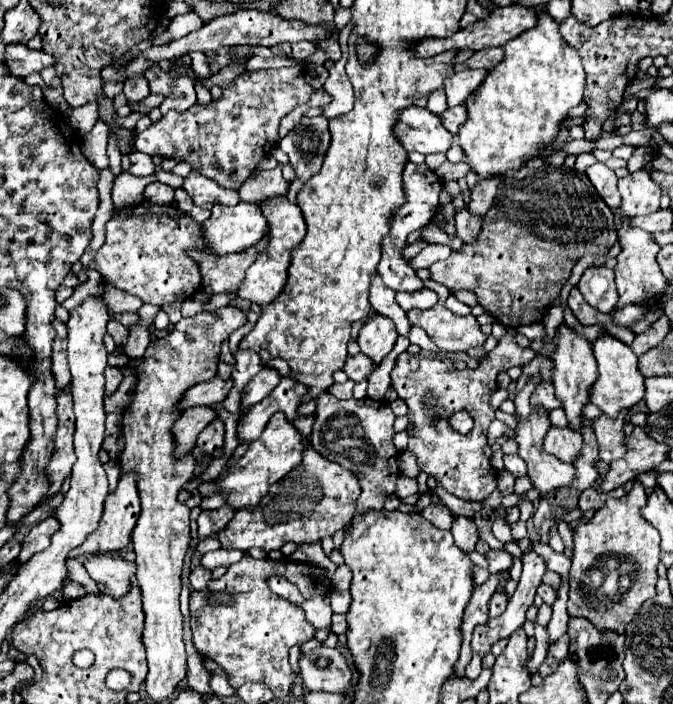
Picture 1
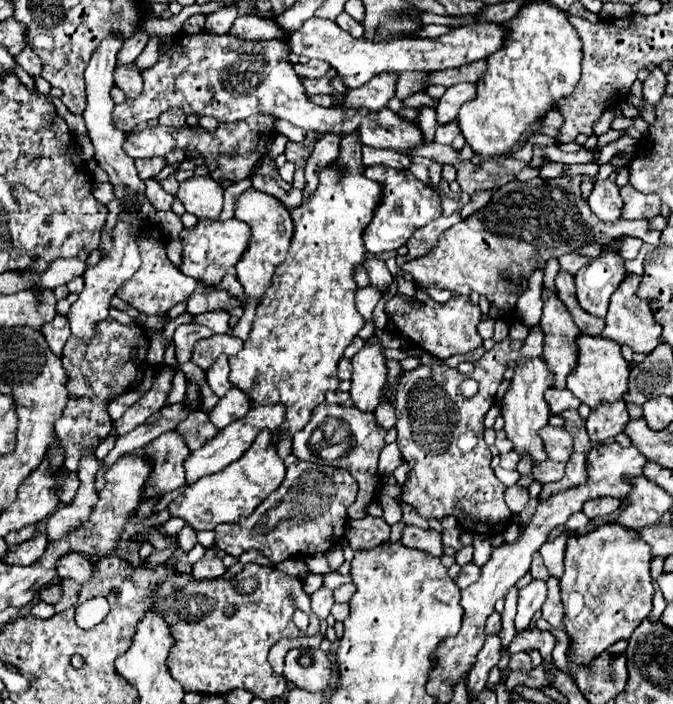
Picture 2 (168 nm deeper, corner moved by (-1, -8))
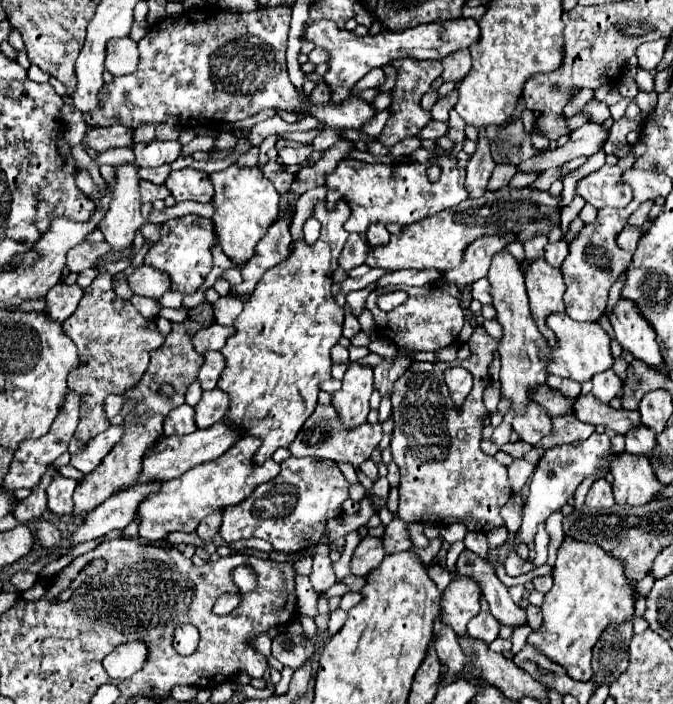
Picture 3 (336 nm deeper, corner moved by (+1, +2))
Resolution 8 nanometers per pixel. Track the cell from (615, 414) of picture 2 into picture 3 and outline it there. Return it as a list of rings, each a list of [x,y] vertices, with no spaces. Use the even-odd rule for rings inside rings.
[[[613,370],[601,372],[593,376],[593,396],[605,404],[609,404],[623,388],[623,382],[619,380],[619,376]]]

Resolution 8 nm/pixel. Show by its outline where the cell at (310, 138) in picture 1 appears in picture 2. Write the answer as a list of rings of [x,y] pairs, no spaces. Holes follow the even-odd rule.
[[[309,132],[307,140],[303,140],[303,142],[287,142],[287,146],[285,146],[287,160],[291,160],[297,168],[305,166],[307,158],[309,158],[313,146],[315,146],[315,136],[317,136],[315,132]]]

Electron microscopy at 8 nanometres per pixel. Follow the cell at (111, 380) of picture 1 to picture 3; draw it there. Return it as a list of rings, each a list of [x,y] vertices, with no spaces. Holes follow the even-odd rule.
[[[111,394],[107,398],[107,402],[105,402],[105,414],[107,414],[107,418],[113,418],[121,410],[123,402],[125,402],[125,398],[121,394]]]

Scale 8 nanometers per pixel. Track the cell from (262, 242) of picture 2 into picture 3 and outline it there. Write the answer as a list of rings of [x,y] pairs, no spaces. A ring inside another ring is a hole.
[[[229,166],[223,172],[211,174],[215,186],[215,214],[213,222],[217,226],[217,238],[223,252],[229,260],[243,270],[245,264],[255,256],[257,242],[267,234],[269,226],[279,218],[279,194],[273,190],[273,184],[261,174],[259,168],[239,168]]]

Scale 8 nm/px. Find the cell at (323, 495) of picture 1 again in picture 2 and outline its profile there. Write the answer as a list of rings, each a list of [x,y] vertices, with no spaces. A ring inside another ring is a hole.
[[[293,454],[285,458],[285,480],[281,484],[281,488],[277,488],[275,492],[271,492],[271,496],[267,496],[267,500],[263,500],[263,504],[259,504],[259,508],[255,508],[255,512],[235,524],[219,524],[215,528],[215,546],[221,548],[223,552],[231,554],[231,556],[241,556],[245,550],[255,548],[261,550],[273,564],[283,562],[287,558],[293,556],[317,556],[317,554],[325,554],[331,546],[337,546],[345,534],[345,524],[347,524],[347,508],[351,506],[351,502],[355,502],[357,496],[357,484],[353,480],[351,474],[347,474],[343,468],[333,468],[333,466],[321,466],[321,464],[313,464],[313,462],[303,462],[299,458],[295,458]]]

